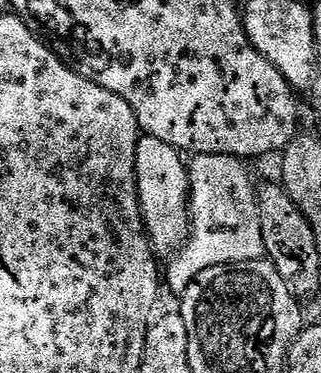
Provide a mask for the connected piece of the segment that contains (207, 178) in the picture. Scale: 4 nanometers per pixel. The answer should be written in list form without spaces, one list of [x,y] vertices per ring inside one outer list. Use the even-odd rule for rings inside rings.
[[[194,155],[189,160],[190,238],[164,267],[165,286],[167,283],[175,293],[186,291],[190,282],[212,265],[256,261],[265,256],[256,183],[250,180],[245,166],[236,155]]]

